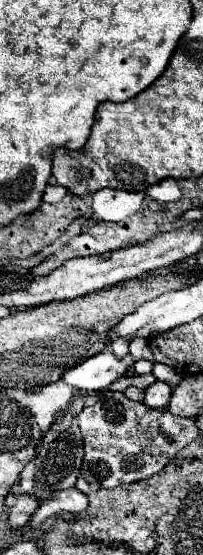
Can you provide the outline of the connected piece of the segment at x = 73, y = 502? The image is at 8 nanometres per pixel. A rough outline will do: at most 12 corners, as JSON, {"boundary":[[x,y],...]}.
{"boundary":[[76,488],[60,490],[32,516],[28,530],[36,530],[50,516],[86,510],[88,498]]}

